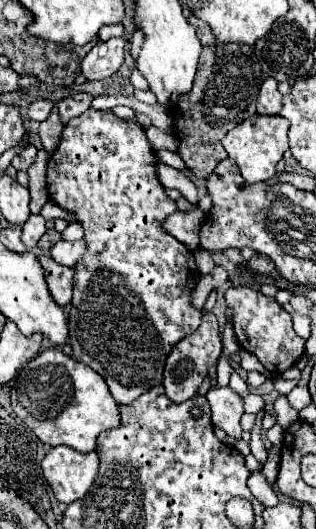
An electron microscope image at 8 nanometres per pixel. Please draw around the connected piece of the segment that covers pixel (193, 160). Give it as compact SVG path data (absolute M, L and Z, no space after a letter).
M189 16L189 22L195 26L203 52L199 56L199 66L191 92L187 96L179 96L179 100L175 102L183 124L173 124L173 130L179 140L177 152L183 158L185 166L197 178L207 178L217 168L217 164L227 158L227 152L223 152L221 146L221 138L225 136L225 132L241 124L245 118L255 116L257 92L265 76L259 68L259 62L255 60L251 46L217 46L211 28L203 20Z

